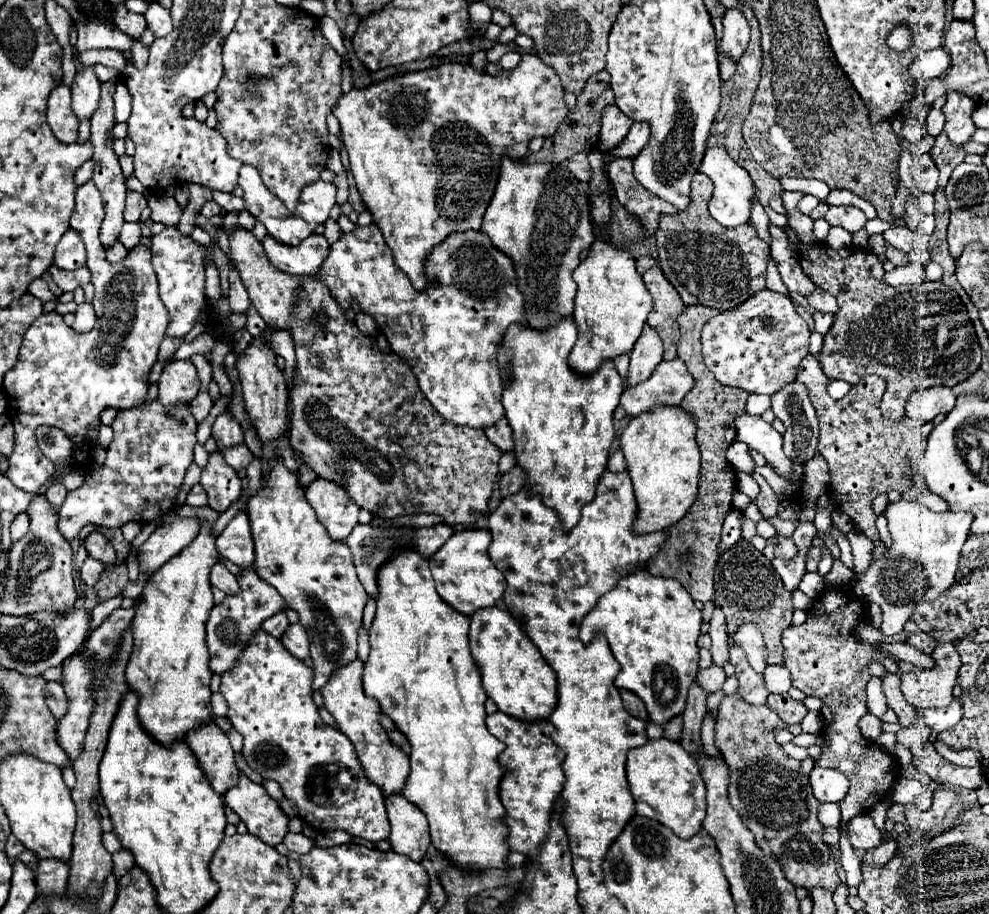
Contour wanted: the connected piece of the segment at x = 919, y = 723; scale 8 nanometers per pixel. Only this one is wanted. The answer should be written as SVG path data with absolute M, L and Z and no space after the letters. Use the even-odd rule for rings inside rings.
M919 714L919 718L915 720L915 724L907 726L907 728L901 728L901 730L897 732L897 742L905 744L905 746L925 744L925 742L929 742L929 734L931 734L931 730L929 730L929 726L925 724L923 716Z

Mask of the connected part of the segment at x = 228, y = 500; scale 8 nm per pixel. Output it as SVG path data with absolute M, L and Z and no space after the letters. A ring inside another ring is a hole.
M219 452L209 456L201 474L201 486L209 496L209 506L217 512L225 512L241 496L241 480L237 472L225 464Z

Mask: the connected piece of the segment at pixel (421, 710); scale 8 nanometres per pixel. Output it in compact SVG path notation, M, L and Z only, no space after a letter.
M403 550L399 552L393 560L389 560L381 570L379 570L379 598L377 598L377 616L373 620L373 626L369 630L369 642L371 642L371 654L369 654L369 660L365 664L365 672L363 672L363 690L367 696L375 698L379 704L381 704L381 712L387 714L397 730L401 734L405 734L405 738L409 740L411 744L411 754L409 754L409 760L411 760L411 772L409 772L409 778L407 778L407 784L405 784L405 790L403 790L403 796L415 804L429 820L429 828L431 828L431 844L435 846L437 852L441 852L443 856L449 858L449 862L461 870L475 870L475 872L485 872L485 870L493 870L493 868L503 868L507 870L507 856L509 856L509 846L507 846L507 832L509 828L505 826L503 818L505 818L505 808L499 800L499 782L503 778L503 768L499 766L497 762L497 756L503 752L505 744L499 742L485 726L485 700L487 700L487 694L483 690L483 684L481 684L481 670L477 666L477 662L473 660L471 656L471 650L469 650L469 616L457 612L455 608L447 606L441 596L437 594L435 590L435 582L431 578L431 572L429 572L429 560L423 558L421 554L417 554L415 550Z

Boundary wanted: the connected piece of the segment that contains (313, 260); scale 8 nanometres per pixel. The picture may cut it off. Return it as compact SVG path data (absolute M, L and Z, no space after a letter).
M311 234L299 246L291 248L291 246L285 246L285 244L273 240L271 236L265 236L263 248L279 270L283 270L287 274L317 276L321 272L323 260L327 258L329 242L319 234Z

